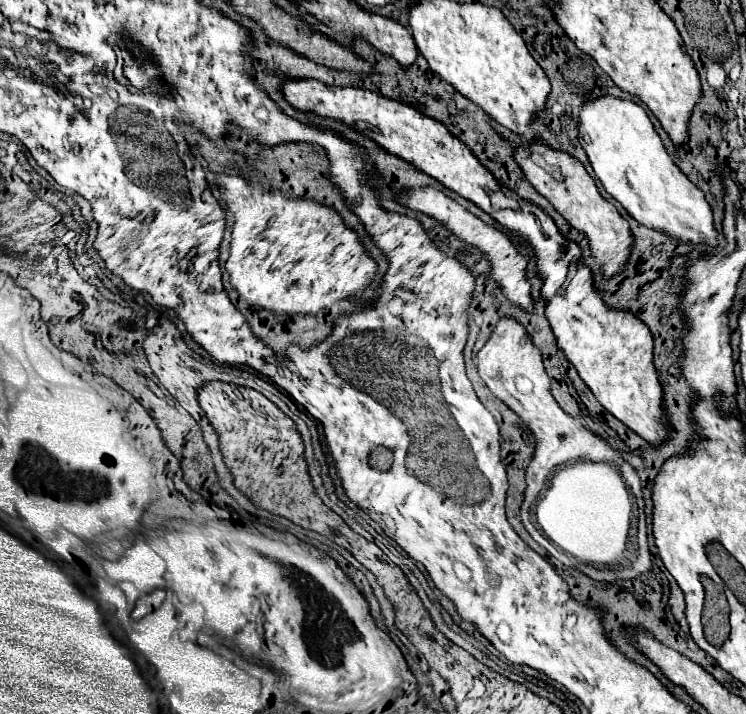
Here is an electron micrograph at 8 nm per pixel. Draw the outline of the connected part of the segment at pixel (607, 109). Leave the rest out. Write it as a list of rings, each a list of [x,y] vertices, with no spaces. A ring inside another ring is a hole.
[[[614,96],[590,98],[580,106],[578,126],[578,142],[586,150],[602,186],[636,222],[670,232],[670,236],[686,242],[716,246],[716,230],[704,192],[672,162],[640,104],[624,102]]]

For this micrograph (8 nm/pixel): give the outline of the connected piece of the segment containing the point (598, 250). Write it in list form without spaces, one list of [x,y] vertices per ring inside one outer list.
[[[534,140],[526,148],[514,148],[512,156],[530,184],[552,202],[552,206],[580,232],[584,232],[590,240],[592,256],[602,264],[604,276],[618,274],[630,256],[632,232],[628,222],[620,216],[620,212],[610,204],[596,188],[594,178],[586,172],[584,164],[570,156],[568,152],[550,148],[544,140]]]

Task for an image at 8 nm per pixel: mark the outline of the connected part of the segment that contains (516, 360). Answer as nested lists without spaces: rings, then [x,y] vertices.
[[[504,316],[500,318],[500,322],[496,324],[496,328],[492,330],[490,340],[484,344],[484,348],[476,354],[476,364],[478,364],[478,374],[480,378],[486,382],[486,386],[492,390],[492,394],[496,398],[500,398],[502,402],[506,402],[526,424],[528,428],[534,432],[536,436],[536,452],[532,462],[526,468],[526,492],[524,492],[524,502],[522,502],[522,524],[528,530],[528,534],[540,544],[544,546],[556,560],[568,560],[568,554],[562,552],[560,548],[556,548],[532,522],[530,522],[530,506],[536,500],[536,496],[540,494],[540,490],[544,490],[546,486],[546,478],[548,474],[552,474],[552,470],[558,464],[566,464],[572,460],[590,460],[590,462],[606,462],[612,466],[620,468],[620,476],[624,478],[626,486],[630,488],[630,492],[636,496],[636,504],[644,506],[642,500],[642,490],[640,490],[640,478],[636,474],[636,470],[626,464],[626,460],[612,450],[602,438],[598,438],[596,434],[588,432],[580,420],[570,418],[568,414],[564,414],[560,410],[560,406],[556,404],[556,400],[550,394],[550,378],[544,370],[542,364],[542,352],[540,348],[532,342],[530,334],[526,332],[526,328],[510,318]]]

